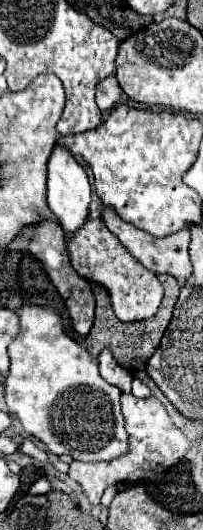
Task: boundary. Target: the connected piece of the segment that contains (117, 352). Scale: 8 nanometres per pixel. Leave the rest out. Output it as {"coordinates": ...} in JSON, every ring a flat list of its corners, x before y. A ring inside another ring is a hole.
{"coordinates":[[160,274,158,278,160,278,160,282,162,282,162,286,164,286,164,300,162,300,162,306,160,306,158,314,156,314,154,318,150,318,150,320,130,322,130,324,120,322,120,320,114,316,114,310,112,310,112,304,110,304,110,296,108,296,106,288,102,288,102,286,98,286,98,284,90,284,90,286,92,286,92,292,94,292,94,296,96,296,96,320,94,320,94,326,92,326,90,334,84,336,84,338,80,338,78,342,80,342,92,356,98,356,104,348,108,348,108,350,112,352,114,360,116,360,122,368,126,368,126,370,130,370,130,372,144,370,144,368,146,368,146,362,148,362,150,356,156,352,156,348,158,348,158,344,160,344,160,340,162,340,162,336,164,336,164,332,166,332,170,320,172,320,172,310,174,310,174,304,176,304,176,300,178,300,178,294,180,294,180,286,178,286,178,282,176,282,174,276,170,276,170,274]]}

